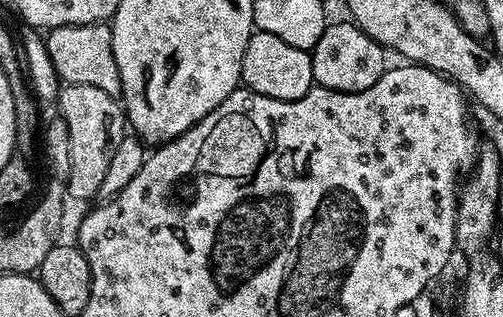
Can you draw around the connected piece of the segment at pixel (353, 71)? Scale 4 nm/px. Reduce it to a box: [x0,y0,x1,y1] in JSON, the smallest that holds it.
[311,22,387,95]

